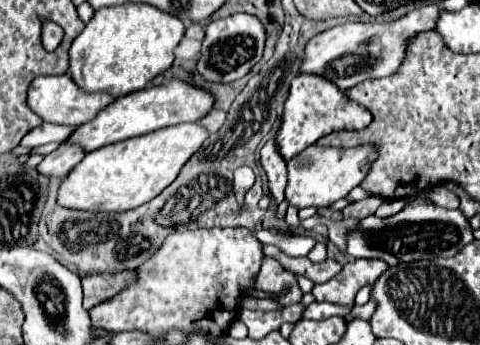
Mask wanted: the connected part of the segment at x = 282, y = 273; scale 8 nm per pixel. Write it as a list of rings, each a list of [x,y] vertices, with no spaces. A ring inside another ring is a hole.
[[[263,258],[261,272],[259,272],[253,288],[263,290],[263,292],[271,292],[275,296],[273,300],[279,302],[281,306],[287,306],[291,302],[299,302],[303,298],[303,292],[297,284],[295,274],[287,272],[275,258]],[[283,286],[289,286],[289,294],[281,294]]]

